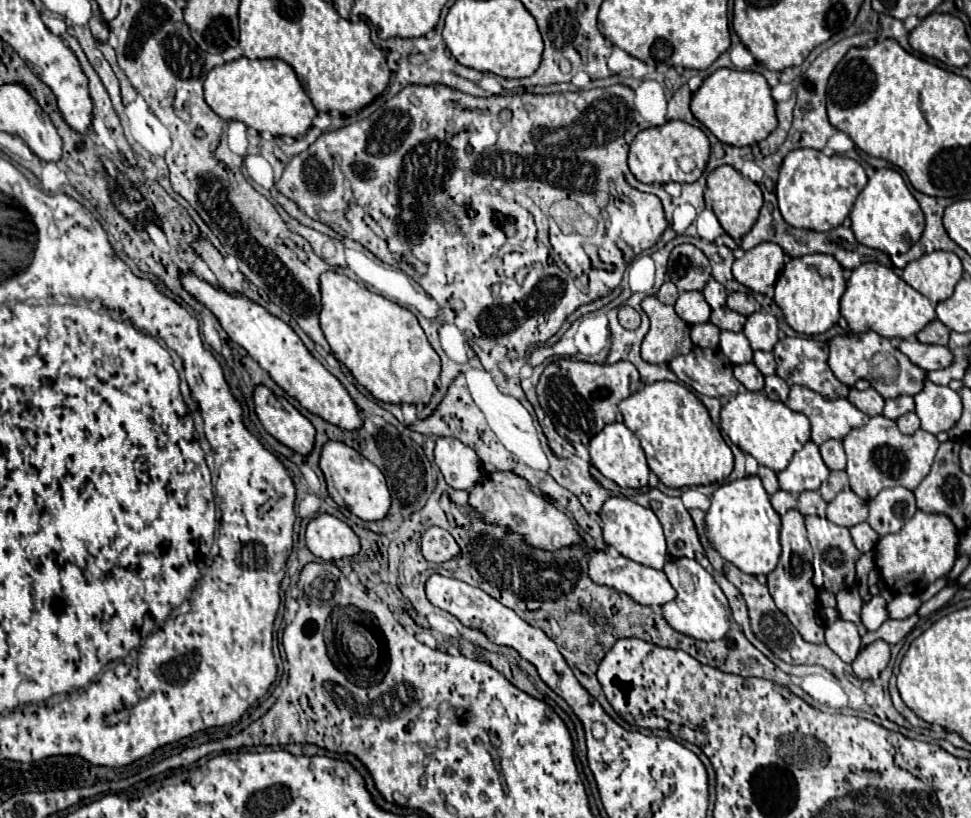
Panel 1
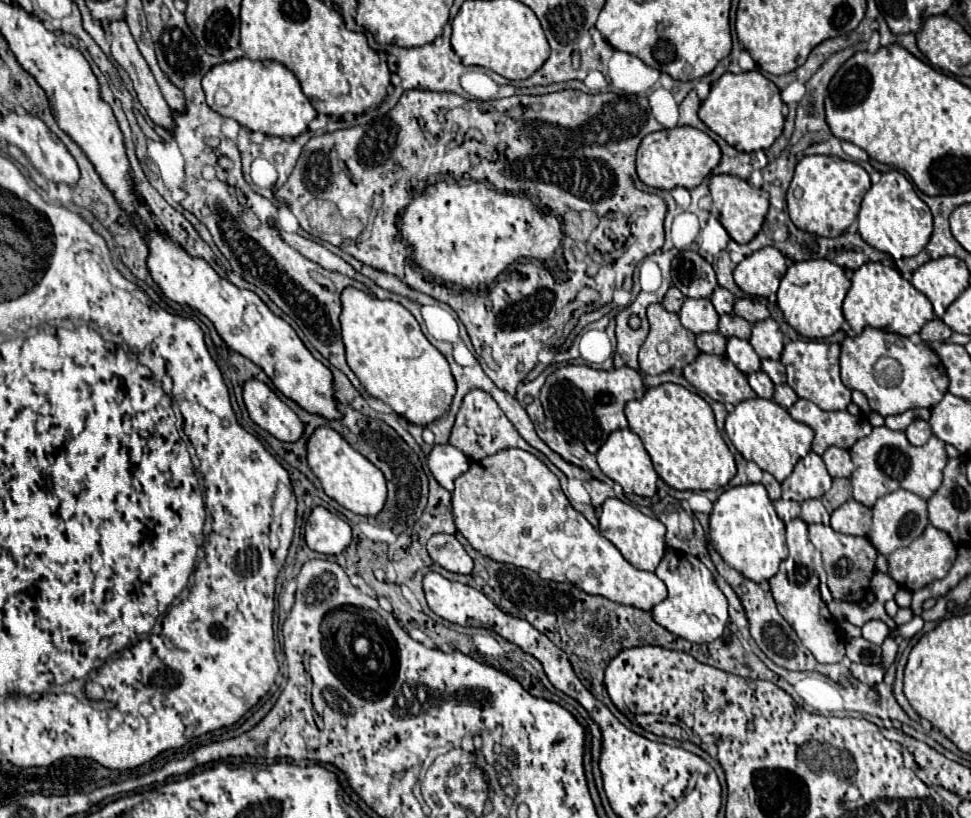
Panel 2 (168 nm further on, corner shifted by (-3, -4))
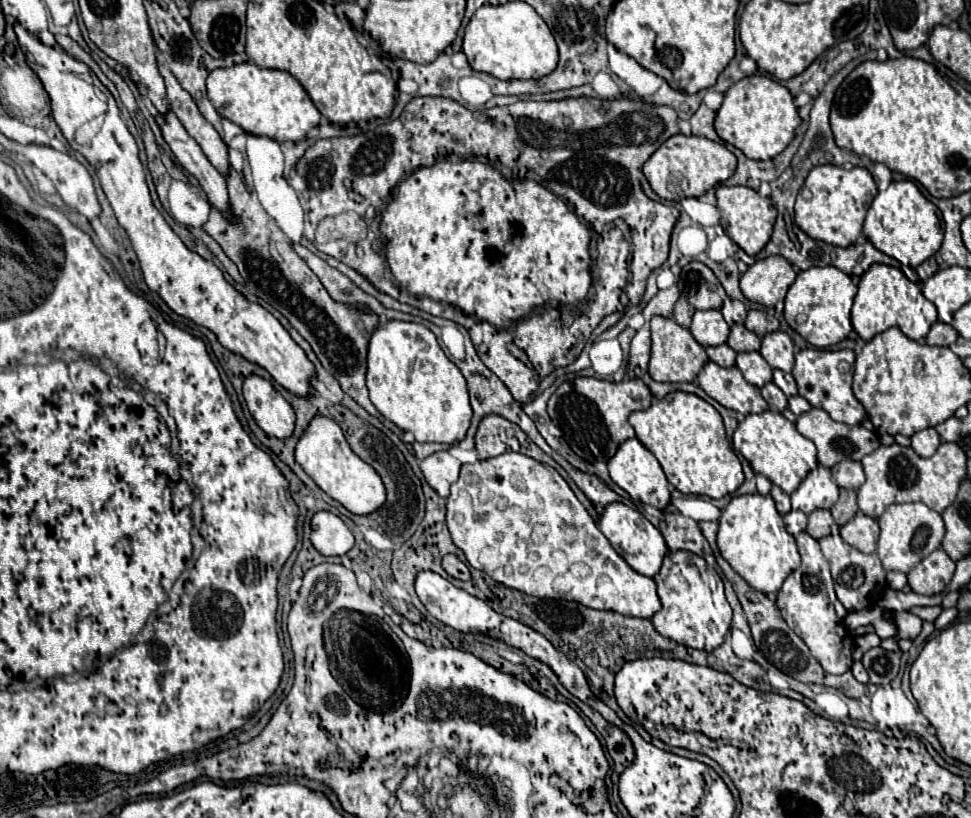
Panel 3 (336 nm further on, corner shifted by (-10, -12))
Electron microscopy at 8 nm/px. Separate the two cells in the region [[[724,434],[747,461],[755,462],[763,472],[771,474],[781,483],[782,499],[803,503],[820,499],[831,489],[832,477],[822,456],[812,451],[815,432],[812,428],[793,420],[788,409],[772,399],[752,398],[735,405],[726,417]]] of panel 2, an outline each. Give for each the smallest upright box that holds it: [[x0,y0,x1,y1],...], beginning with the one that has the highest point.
[[724,398,815,483],[781,451,832,503]]

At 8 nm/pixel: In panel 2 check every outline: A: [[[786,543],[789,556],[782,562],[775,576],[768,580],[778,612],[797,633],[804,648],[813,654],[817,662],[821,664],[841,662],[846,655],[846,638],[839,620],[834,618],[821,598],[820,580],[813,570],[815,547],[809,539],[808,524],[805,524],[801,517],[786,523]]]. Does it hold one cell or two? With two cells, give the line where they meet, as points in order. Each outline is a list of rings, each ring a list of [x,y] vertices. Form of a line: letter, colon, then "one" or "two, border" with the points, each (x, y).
A: one

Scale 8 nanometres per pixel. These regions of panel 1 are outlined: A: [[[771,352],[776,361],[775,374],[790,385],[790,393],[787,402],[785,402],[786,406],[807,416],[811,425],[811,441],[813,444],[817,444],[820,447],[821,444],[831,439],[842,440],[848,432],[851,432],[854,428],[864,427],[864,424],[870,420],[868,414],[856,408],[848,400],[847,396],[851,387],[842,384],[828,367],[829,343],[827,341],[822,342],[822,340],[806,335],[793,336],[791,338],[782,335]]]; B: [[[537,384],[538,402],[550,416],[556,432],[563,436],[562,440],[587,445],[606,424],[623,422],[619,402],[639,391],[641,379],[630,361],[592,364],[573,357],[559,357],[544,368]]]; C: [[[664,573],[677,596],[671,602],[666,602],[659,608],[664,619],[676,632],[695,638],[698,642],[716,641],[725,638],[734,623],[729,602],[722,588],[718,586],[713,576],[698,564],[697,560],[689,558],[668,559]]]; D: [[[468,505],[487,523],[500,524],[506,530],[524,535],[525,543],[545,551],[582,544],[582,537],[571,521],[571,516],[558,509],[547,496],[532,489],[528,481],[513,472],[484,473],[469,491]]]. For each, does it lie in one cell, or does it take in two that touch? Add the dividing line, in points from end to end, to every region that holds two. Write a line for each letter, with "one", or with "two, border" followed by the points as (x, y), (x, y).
A: two, border (790, 387), (793, 384), (799, 384), (809, 387), (828, 398), (846, 397)
B: one
C: one
D: one

